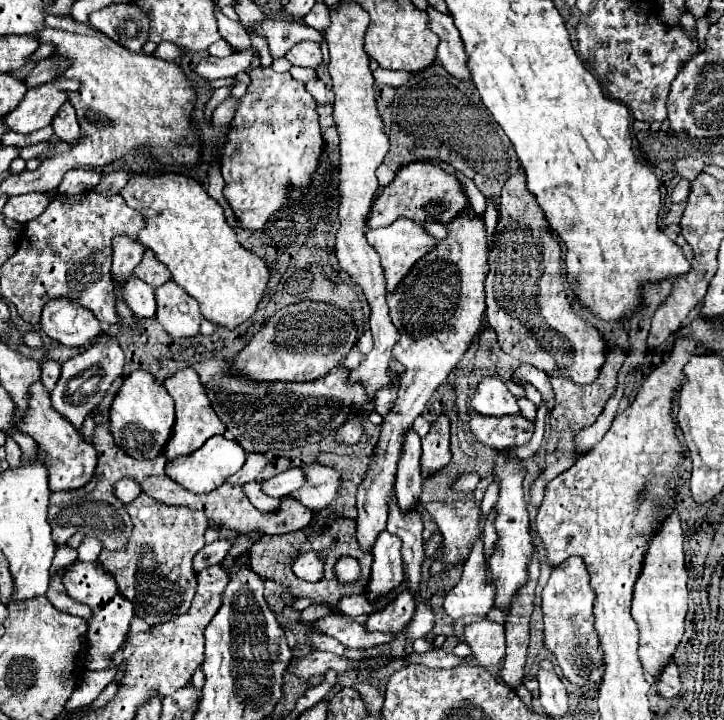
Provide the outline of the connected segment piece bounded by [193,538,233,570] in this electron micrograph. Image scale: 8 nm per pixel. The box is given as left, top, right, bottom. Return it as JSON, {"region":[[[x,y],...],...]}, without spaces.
{"region":[[[223,538],[223,540],[215,540],[211,544],[205,544],[193,558],[193,568],[203,570],[203,566],[207,566],[207,564],[211,566],[211,564],[223,562],[223,558],[229,554],[231,544],[233,544],[233,538]]]}

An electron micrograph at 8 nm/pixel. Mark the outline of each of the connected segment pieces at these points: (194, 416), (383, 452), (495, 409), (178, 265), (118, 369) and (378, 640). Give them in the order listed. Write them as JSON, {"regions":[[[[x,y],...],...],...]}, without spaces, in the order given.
{"regions":[[[[188,367],[177,370],[173,376],[169,376],[163,382],[163,386],[171,394],[171,398],[175,400],[175,414],[177,414],[173,436],[165,446],[165,458],[169,462],[175,460],[177,456],[191,454],[191,452],[199,450],[207,438],[224,434],[226,426],[219,420],[219,416],[213,410],[207,410],[207,394],[205,394],[199,376],[193,368]]],[[[467,212],[447,224],[447,232],[449,236],[423,256],[399,288],[387,296],[389,316],[401,332],[393,358],[403,364],[405,372],[397,376],[397,400],[383,418],[381,438],[369,460],[367,476],[357,490],[357,542],[361,550],[371,552],[375,538],[387,526],[387,502],[395,494],[397,462],[407,430],[411,430],[413,420],[423,412],[435,388],[463,358],[485,316],[485,276],[489,272],[485,224],[479,216]]],[[[483,378],[473,394],[471,406],[485,416],[511,416],[521,412],[515,396],[507,390],[505,382],[497,378]]],[[[173,172],[135,174],[121,196],[145,218],[139,242],[151,248],[171,272],[173,282],[199,302],[205,320],[233,330],[253,316],[265,292],[269,268],[265,260],[237,242],[235,230],[225,222],[223,208],[197,180]]],[[[105,336],[99,338],[85,352],[73,356],[71,360],[67,360],[63,364],[61,378],[59,378],[57,386],[51,392],[53,408],[61,416],[65,416],[79,430],[83,420],[85,420],[85,416],[89,412],[93,412],[93,408],[103,400],[103,396],[109,390],[111,382],[123,372],[123,364],[125,364],[125,354],[123,354],[119,342],[111,340],[111,338],[105,338]]],[[[331,615],[313,622],[317,632],[329,635],[340,641],[348,649],[367,649],[395,640],[395,634],[369,632],[364,625],[351,617]]]]}

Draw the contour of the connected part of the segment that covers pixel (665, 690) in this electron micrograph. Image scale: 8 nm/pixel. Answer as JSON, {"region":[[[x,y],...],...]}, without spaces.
{"region":[[[671,662],[669,666],[665,666],[665,670],[659,676],[659,682],[653,684],[655,688],[659,688],[659,694],[665,698],[673,698],[681,692],[681,678],[679,678],[679,668],[675,662]]]}

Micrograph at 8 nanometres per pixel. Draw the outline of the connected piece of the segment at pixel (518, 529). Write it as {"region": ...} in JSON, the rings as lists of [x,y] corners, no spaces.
{"region":[[[503,454],[495,458],[495,478],[499,480],[499,500],[495,504],[499,514],[495,520],[495,528],[497,528],[499,538],[489,558],[489,570],[493,574],[493,584],[497,586],[497,598],[495,598],[497,606],[487,614],[487,620],[495,620],[499,624],[505,624],[509,616],[509,608],[511,608],[511,598],[527,582],[527,564],[529,564],[529,554],[533,550],[531,536],[529,536],[527,500],[523,492],[523,476],[525,476],[525,470],[523,470],[521,460],[507,458]]]}

